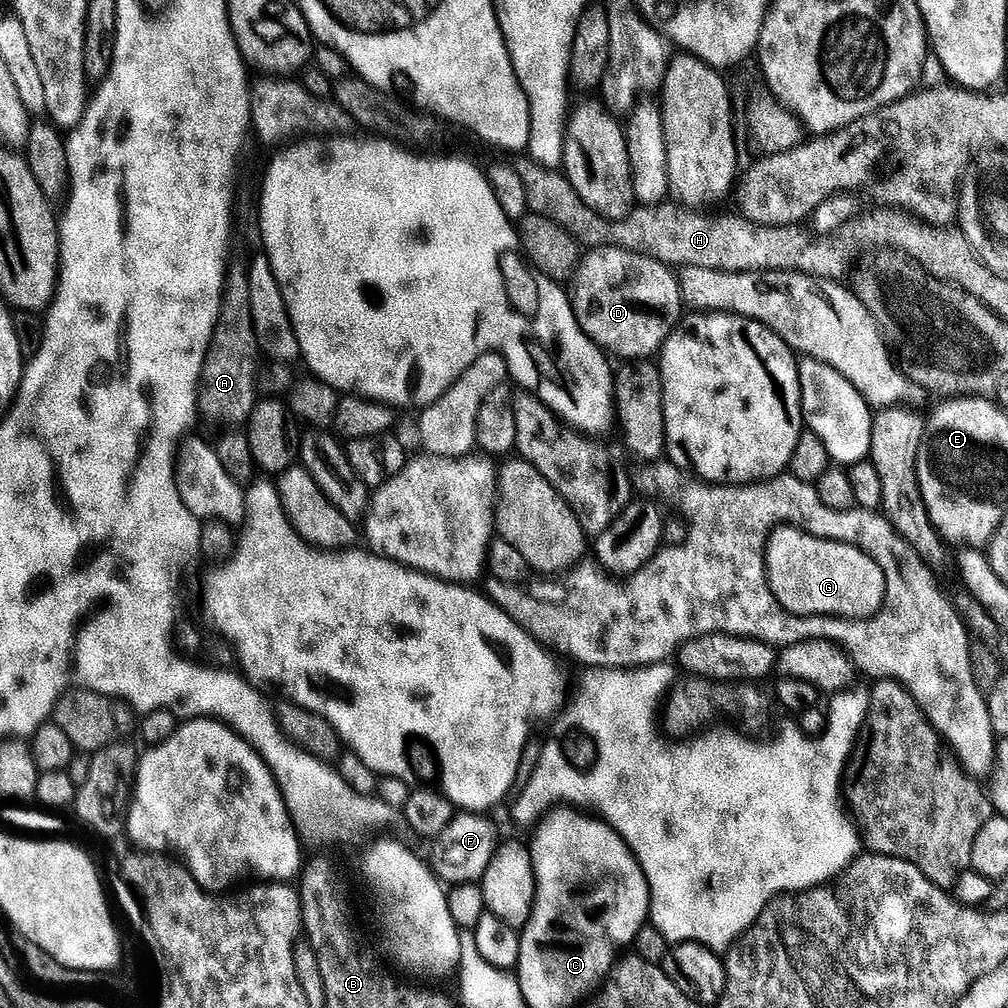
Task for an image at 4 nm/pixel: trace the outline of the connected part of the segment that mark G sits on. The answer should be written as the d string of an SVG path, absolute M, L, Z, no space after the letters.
M781 525L769 536L765 560L771 592L784 609L796 616L868 620L885 602L885 572L853 544L834 542L795 525Z

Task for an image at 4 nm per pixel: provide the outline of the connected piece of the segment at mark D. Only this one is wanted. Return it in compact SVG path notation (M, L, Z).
M593 248L585 251L570 281L572 314L576 323L605 353L613 357L621 356L621 361L631 362L655 357L682 319L680 281L674 272L672 276L672 272L669 265L660 264L654 258L646 258L630 250Z

